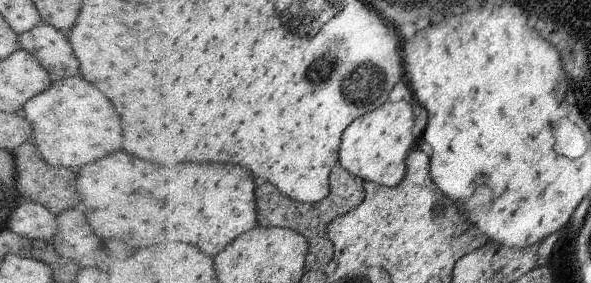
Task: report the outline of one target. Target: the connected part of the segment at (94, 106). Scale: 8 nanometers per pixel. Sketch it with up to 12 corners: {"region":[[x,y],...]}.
{"region":[[81,76],[20,113],[42,159],[78,170],[121,148],[119,114]]}

